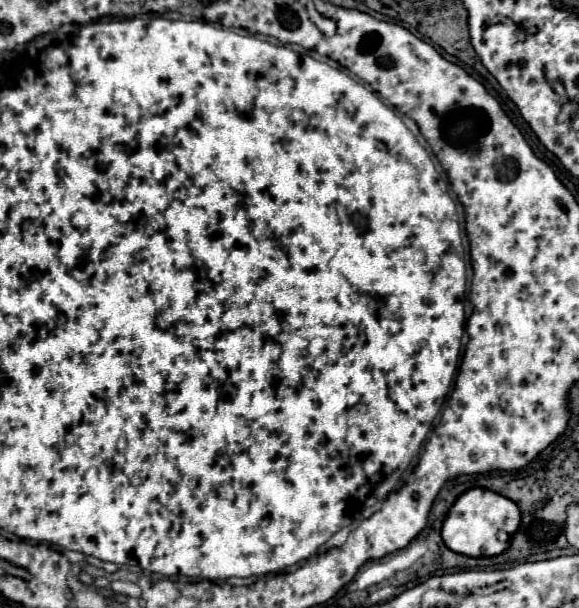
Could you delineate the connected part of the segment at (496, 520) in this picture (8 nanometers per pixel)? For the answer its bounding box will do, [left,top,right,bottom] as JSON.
[441,488,521,558]

